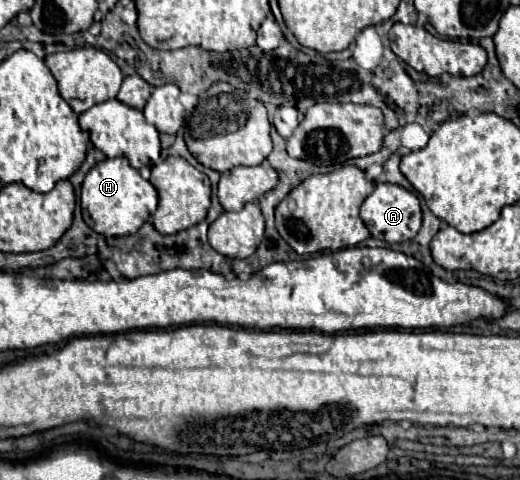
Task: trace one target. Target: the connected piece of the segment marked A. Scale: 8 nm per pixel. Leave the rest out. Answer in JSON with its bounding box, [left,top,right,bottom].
[360,184,422,244]

